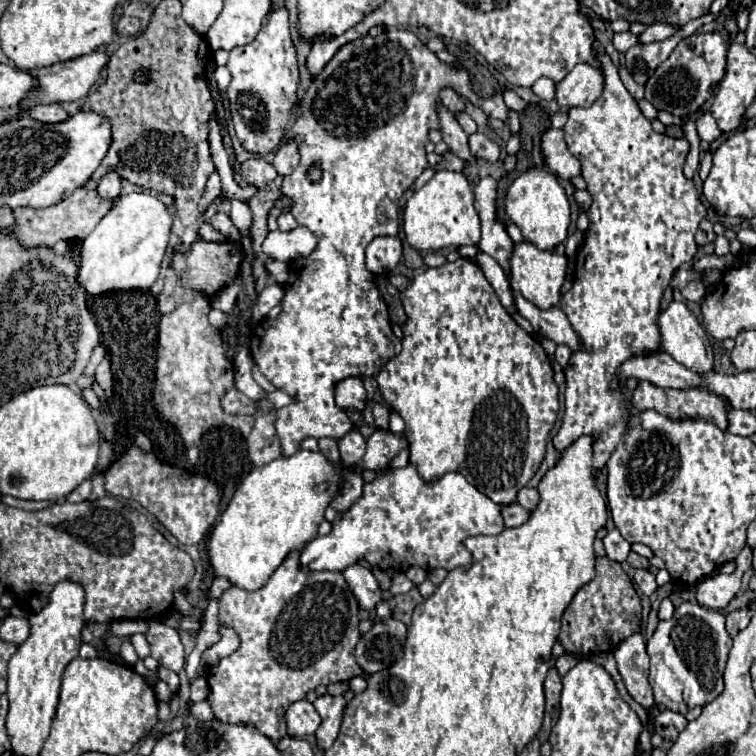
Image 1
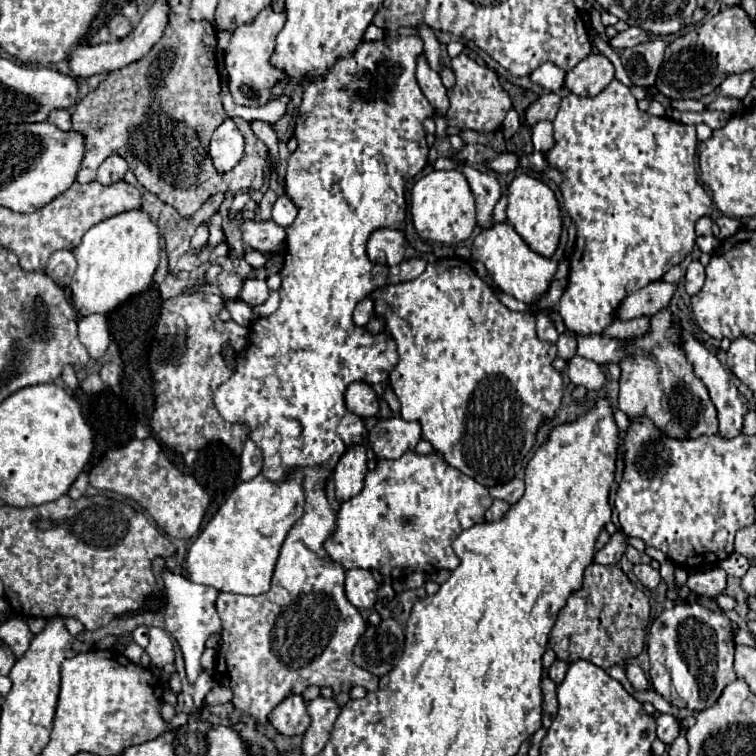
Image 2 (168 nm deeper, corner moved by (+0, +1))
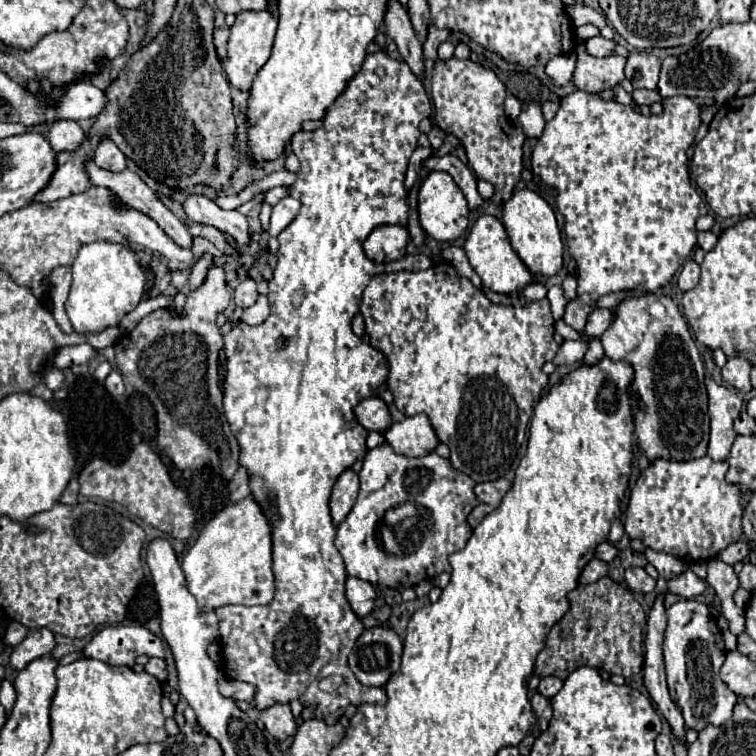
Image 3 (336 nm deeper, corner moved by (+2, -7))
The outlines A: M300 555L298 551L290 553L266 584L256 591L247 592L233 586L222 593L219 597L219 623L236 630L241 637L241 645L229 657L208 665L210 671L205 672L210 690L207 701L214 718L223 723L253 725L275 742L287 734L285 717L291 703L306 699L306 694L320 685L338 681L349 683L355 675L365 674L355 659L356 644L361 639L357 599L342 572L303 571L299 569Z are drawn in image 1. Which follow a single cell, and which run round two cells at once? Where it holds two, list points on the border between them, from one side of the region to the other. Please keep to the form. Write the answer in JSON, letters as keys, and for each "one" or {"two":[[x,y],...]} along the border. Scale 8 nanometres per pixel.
{"A":"one"}

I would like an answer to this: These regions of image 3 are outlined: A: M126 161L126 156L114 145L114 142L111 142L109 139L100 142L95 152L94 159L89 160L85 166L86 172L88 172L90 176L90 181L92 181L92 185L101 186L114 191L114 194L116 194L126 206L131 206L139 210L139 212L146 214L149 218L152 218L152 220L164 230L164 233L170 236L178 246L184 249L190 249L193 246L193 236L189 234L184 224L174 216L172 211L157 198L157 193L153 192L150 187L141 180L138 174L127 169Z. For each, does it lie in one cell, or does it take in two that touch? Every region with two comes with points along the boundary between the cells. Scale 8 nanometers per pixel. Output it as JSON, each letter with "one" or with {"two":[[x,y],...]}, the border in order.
{"A":{"two":[[94,159],[95,164],[102,169],[115,172],[127,169]]}}

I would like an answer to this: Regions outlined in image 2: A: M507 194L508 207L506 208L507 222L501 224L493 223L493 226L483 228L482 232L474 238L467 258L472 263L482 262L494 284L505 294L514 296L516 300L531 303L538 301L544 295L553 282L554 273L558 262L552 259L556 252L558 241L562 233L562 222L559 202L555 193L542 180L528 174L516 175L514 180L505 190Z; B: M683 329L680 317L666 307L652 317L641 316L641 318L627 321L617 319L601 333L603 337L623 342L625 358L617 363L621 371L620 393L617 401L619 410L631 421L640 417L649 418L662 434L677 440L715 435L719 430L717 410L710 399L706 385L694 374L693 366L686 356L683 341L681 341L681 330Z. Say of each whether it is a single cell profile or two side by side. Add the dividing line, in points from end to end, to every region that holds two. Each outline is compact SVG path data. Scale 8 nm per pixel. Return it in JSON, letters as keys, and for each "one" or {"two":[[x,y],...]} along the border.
{"A":{"two":[[507,221],[531,249],[545,257],[551,258]]},"B":{"two":[[650,317],[648,330],[645,333],[620,339]]}}

